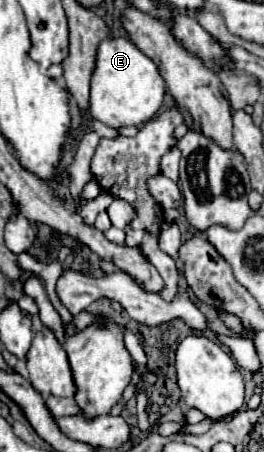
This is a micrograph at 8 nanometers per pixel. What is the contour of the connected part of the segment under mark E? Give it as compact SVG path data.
M124 37L104 39L98 47L96 69L90 87L90 115L108 127L142 125L152 119L164 101L164 79L154 61Z

